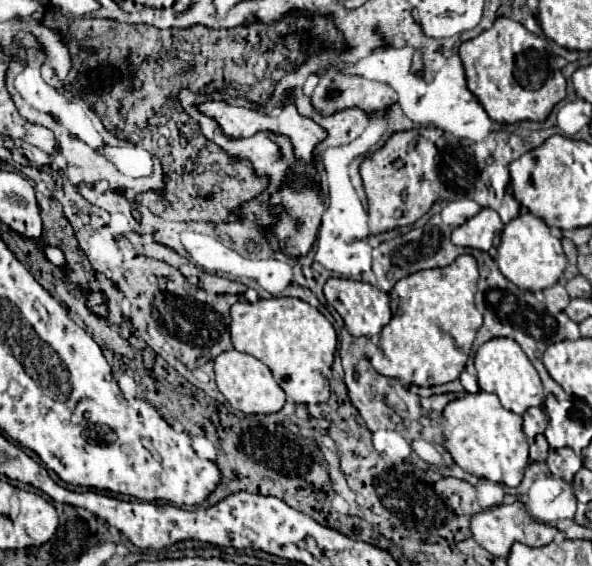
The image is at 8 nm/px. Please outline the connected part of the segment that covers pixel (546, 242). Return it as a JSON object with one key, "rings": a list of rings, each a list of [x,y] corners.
{"rings":[[[523,213],[505,225],[497,251],[497,265],[501,273],[523,291],[539,291],[551,287],[553,283],[557,283],[567,265],[561,241],[553,237],[545,221],[541,221],[541,217],[535,217],[533,213]]]}

